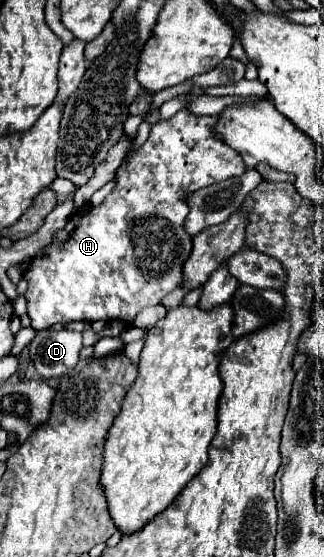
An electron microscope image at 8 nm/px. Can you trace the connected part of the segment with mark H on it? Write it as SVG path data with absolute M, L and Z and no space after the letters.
M181 109L171 119L155 123L149 139L131 153L127 163L119 165L115 189L103 199L103 203L71 215L67 225L53 235L53 241L37 251L25 273L29 283L25 299L33 329L41 331L55 323L93 323L99 319L121 319L131 325L131 319L139 309L159 305L169 291L181 285L183 263L191 253L191 237L183 227L189 213L189 205L185 203L187 195L201 187L239 177L247 171L239 153L227 147L211 131L215 119L217 117L197 117L187 109Z

